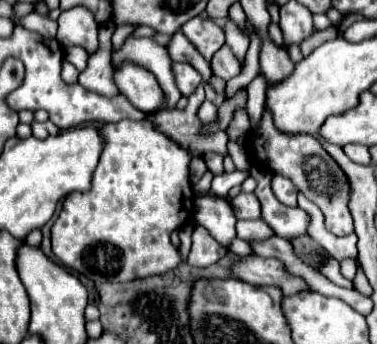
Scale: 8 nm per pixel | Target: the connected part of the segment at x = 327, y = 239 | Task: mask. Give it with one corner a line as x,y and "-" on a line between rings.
298,192
298,206
300,206
302,210
306,210
306,212
310,214
310,218
312,218
312,222
310,222
310,236
312,236
330,256
334,256
338,262
342,262
342,260
346,260
346,258
356,258
356,256
358,256
358,254
356,254
356,252
358,252
358,248
356,248
358,238
356,238
354,232
348,234
348,236
344,236
344,238
334,236
332,232
328,232
326,226
324,226
324,214
322,214
322,210
320,210
314,202
310,202
302,192

